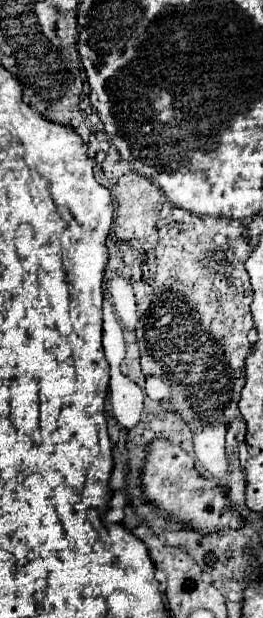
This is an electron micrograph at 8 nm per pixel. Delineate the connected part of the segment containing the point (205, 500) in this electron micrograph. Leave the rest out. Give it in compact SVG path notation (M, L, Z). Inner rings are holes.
M157 440L153 442L153 446L149 446L149 456L143 468L143 488L147 500L159 504L179 524L193 526L195 530L203 530L205 534L219 532L223 528L239 528L243 524L239 514L231 512L231 504L223 496L223 488L211 480L201 478L193 466L193 458L179 446L173 446L169 442Z

